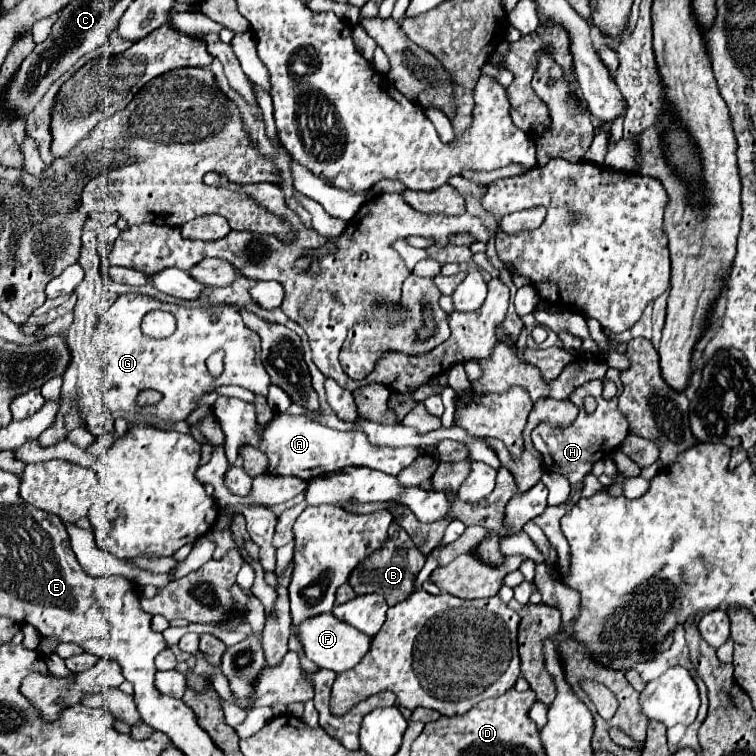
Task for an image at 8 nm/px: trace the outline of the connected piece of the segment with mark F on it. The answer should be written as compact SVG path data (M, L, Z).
M321 613L319 617L309 617L307 621L301 621L301 625L297 625L297 637L303 645L305 655L317 665L317 667L325 667L331 669L335 673L343 673L349 671L351 667L355 667L361 657L369 651L369 643L371 637L367 637L365 633L357 631L355 627L335 619L331 613Z

